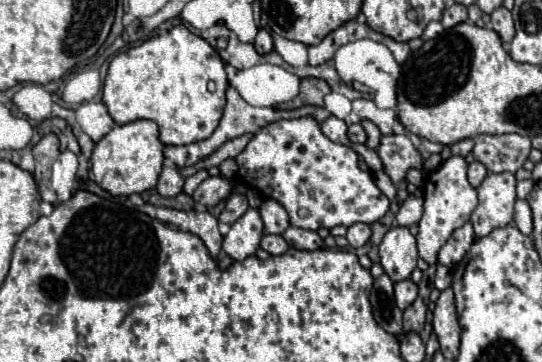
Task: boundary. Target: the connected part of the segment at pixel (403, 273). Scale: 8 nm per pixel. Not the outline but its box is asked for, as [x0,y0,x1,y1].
[380,226,416,282]

